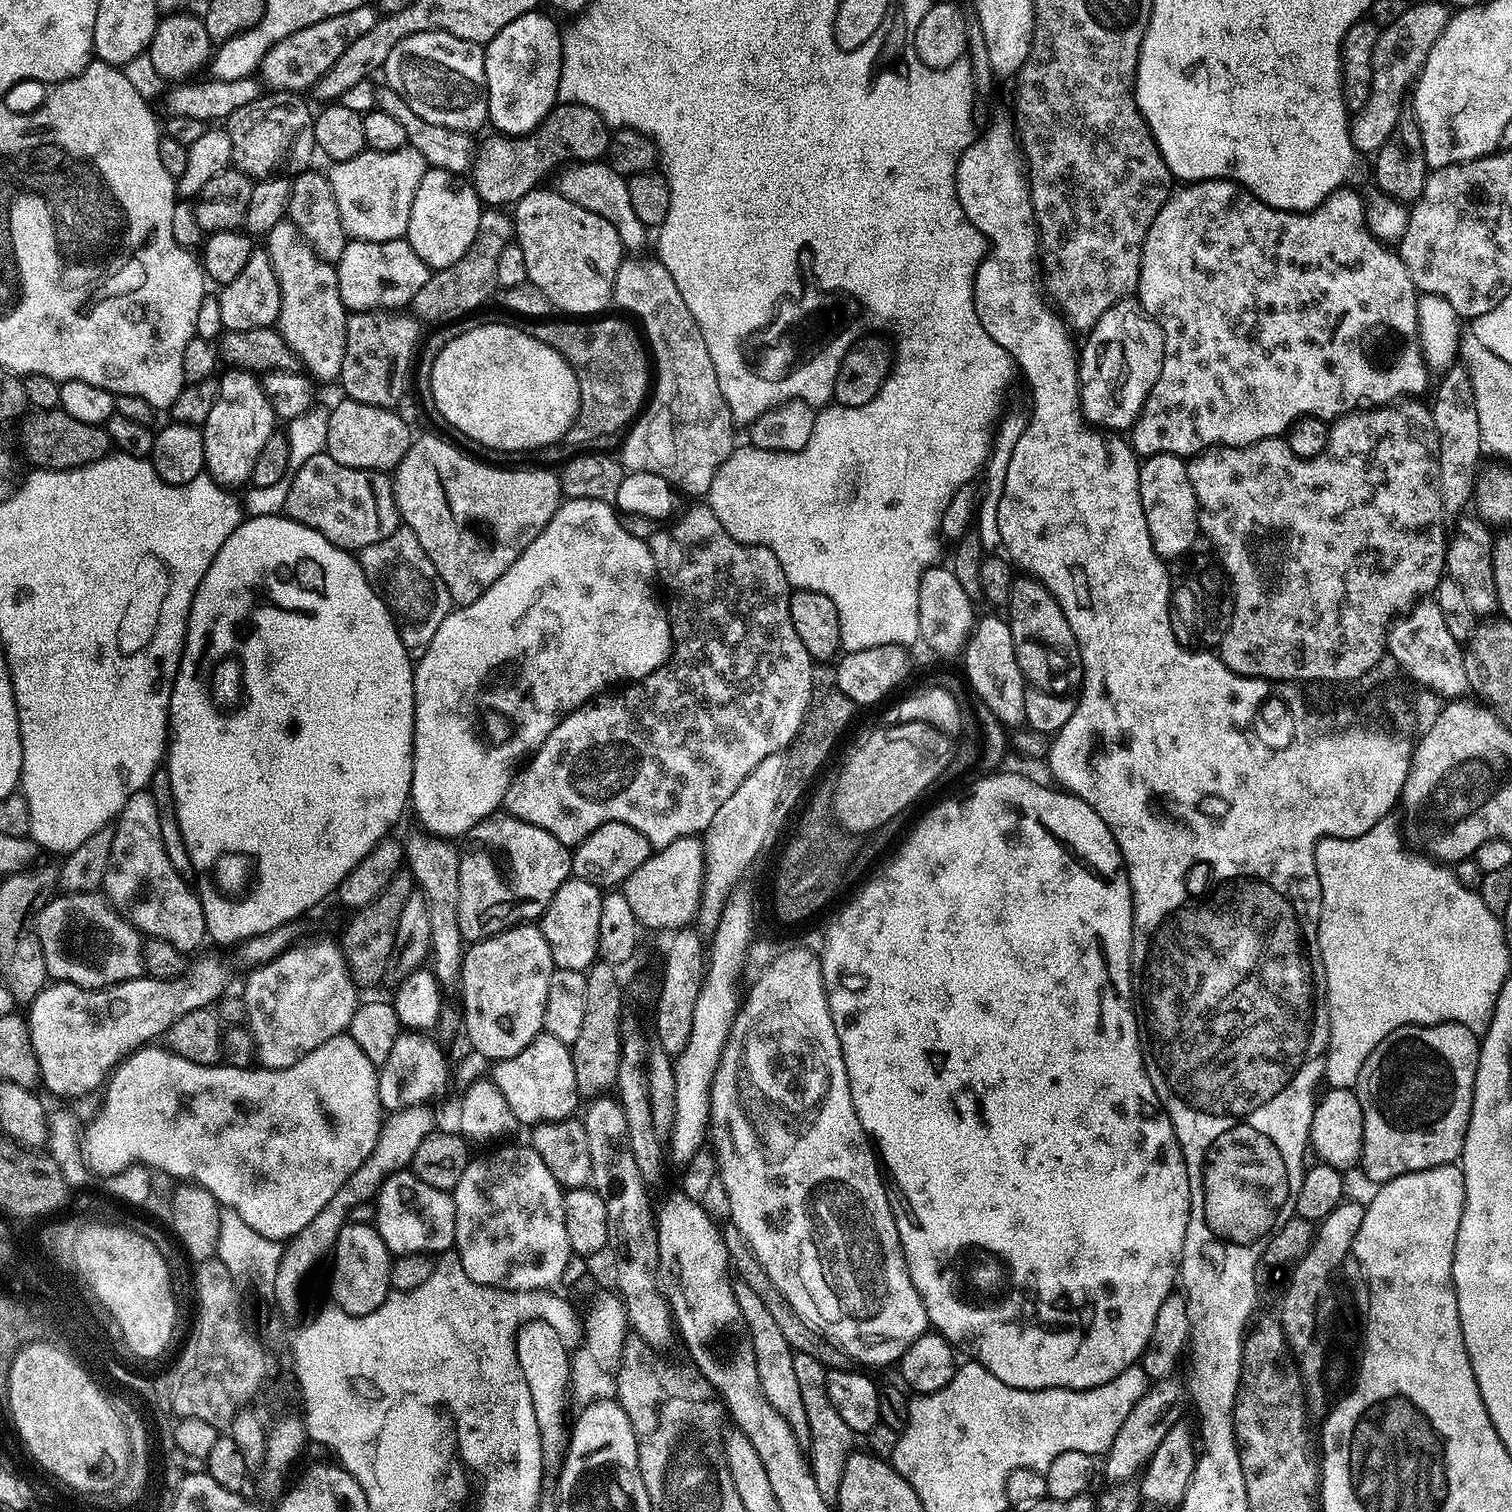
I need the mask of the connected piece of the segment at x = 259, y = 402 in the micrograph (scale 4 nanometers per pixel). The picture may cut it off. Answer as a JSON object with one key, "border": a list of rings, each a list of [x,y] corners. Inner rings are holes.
{"border":[[[228,370],[225,376],[219,377],[219,382],[218,402],[214,402],[214,410],[210,410],[210,418],[206,418],[202,426],[204,467],[207,475],[211,476],[216,483],[226,489],[236,490],[239,484],[247,485],[251,481],[254,462],[258,462],[258,454],[262,454],[262,446],[266,446],[266,438],[270,438],[277,427],[278,417],[266,398],[263,383],[253,373]]]}

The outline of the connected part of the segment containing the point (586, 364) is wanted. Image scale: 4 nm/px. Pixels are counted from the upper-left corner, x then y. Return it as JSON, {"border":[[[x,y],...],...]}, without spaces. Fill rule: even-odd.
{"border":[[[608,315],[556,318],[560,320],[528,318],[522,324],[526,334],[558,350],[576,373],[580,409],[566,437],[567,443],[572,446],[588,446],[603,435],[617,435],[619,428],[627,429],[640,415],[650,396],[650,352],[645,337],[631,319],[619,320]]]}

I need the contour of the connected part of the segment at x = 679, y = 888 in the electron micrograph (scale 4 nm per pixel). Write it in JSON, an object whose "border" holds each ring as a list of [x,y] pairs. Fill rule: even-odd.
{"border":[[[683,836],[670,846],[658,848],[653,851],[651,856],[626,878],[622,885],[622,893],[626,900],[626,906],[631,910],[637,924],[641,929],[656,928],[655,930],[671,930],[674,928],[683,928],[691,925],[694,915],[700,902],[700,885],[703,879],[703,845],[696,836]]]}

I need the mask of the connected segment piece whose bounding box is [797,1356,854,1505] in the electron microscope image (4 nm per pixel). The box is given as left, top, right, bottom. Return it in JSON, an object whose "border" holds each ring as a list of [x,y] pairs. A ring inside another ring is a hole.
{"border":[[[809,1356],[808,1360],[811,1359],[812,1364],[808,1364],[808,1368],[804,1368],[804,1376],[816,1376],[816,1380],[812,1380],[812,1384],[804,1384],[804,1380],[800,1380],[800,1376],[797,1376],[811,1432],[808,1465],[812,1470],[812,1477],[815,1480],[815,1485],[818,1486],[819,1494],[822,1495],[822,1500],[828,1505],[833,1505],[836,1503],[838,1490],[840,1489],[840,1475],[844,1472],[845,1462],[851,1455],[854,1446],[852,1445],[854,1434],[839,1417],[838,1412],[834,1410],[825,1394],[827,1369],[816,1358]]]}

